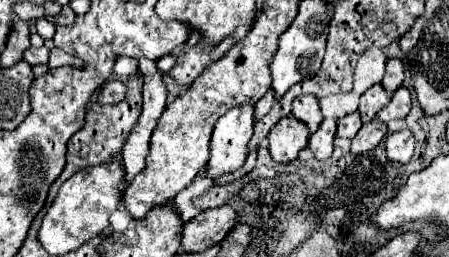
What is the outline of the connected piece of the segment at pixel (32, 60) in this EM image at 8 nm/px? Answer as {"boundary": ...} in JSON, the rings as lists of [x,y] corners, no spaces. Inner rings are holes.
{"boundary":[[[45,46],[41,48],[27,48],[25,54],[23,54],[23,60],[27,60],[31,66],[35,64],[47,64],[47,58],[49,58],[49,50]]]}

